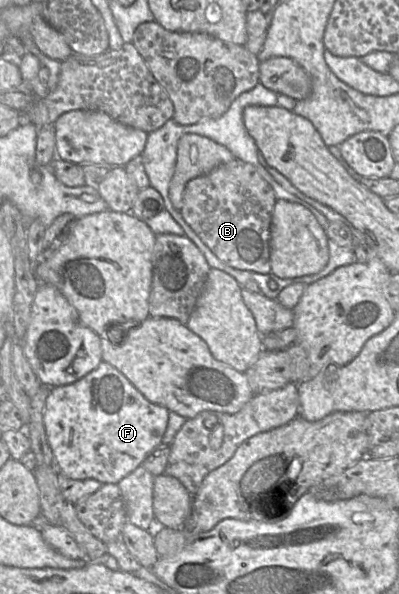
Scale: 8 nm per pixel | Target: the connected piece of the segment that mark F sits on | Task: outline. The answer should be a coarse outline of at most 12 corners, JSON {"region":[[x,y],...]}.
{"region":[[106,362],[50,388],[61,475],[118,484],[169,410]]}

